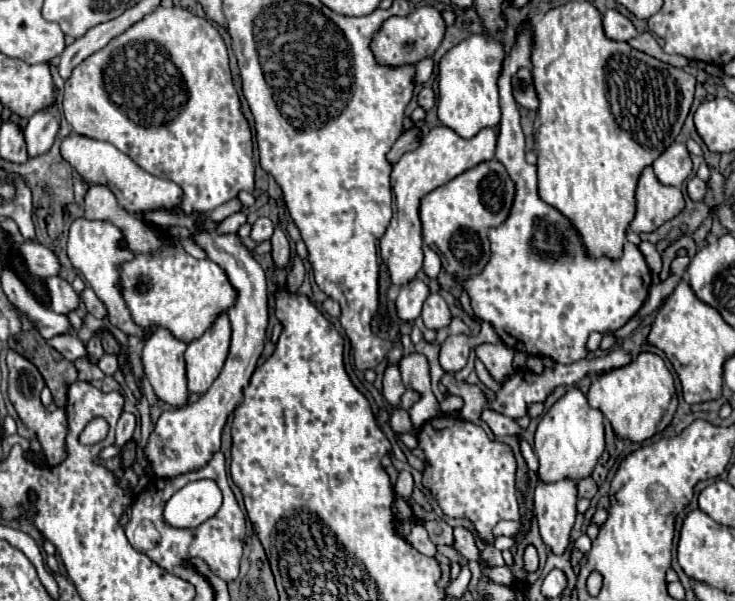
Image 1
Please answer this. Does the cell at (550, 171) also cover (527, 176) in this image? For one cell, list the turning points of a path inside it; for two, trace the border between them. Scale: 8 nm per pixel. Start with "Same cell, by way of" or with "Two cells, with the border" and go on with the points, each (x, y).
Two cells, with the border (536, 165), (538, 170), (539, 198), (549, 204), (549, 206), (556, 208), (561, 214), (565, 215), (565, 218), (569, 219), (569, 222), (572, 222)

